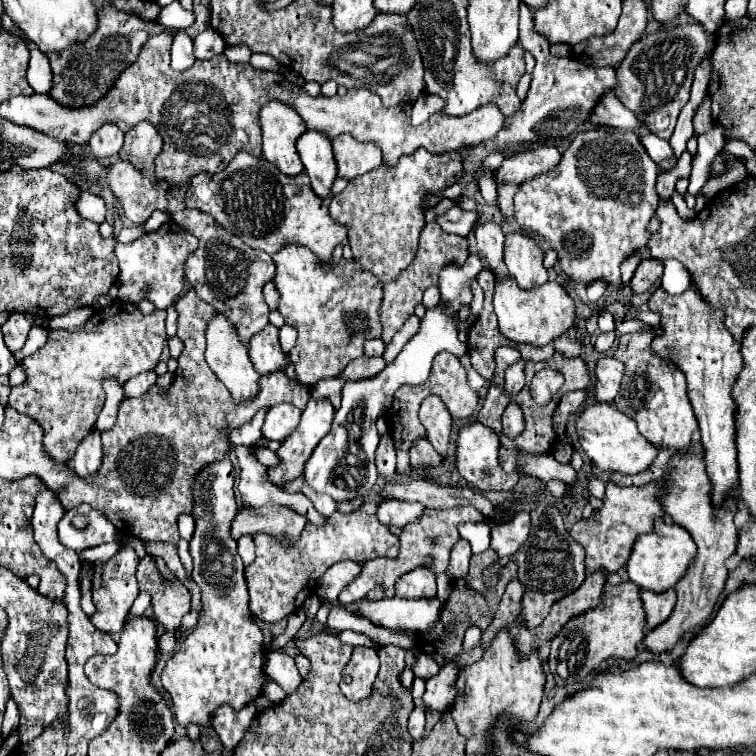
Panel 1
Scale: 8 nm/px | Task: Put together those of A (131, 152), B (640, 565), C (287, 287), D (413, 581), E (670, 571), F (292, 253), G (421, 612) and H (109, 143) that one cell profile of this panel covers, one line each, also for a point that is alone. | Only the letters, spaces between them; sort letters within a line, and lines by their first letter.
A
B E
C F
D
G
H

